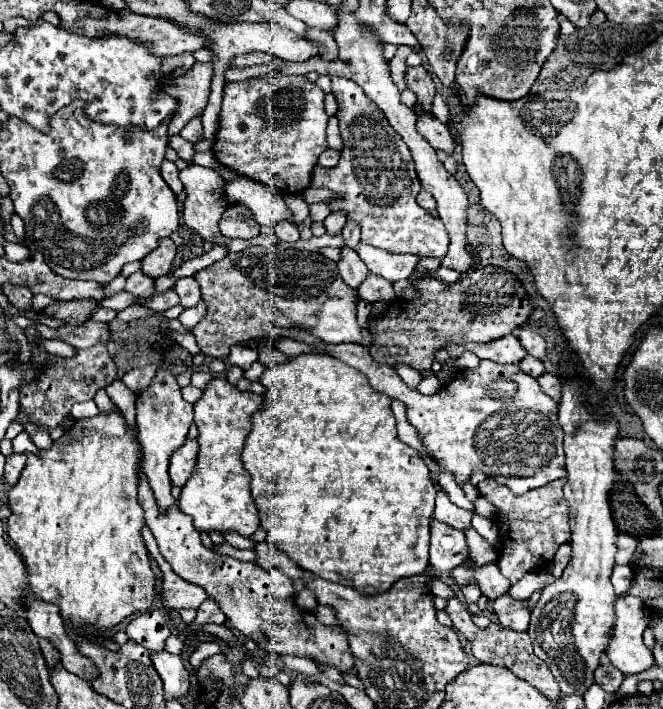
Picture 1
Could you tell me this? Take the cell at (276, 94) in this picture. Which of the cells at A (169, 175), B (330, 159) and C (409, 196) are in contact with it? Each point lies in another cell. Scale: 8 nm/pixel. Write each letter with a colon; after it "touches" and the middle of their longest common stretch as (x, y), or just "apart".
A: apart
B: touches (320, 154)
C: touches (311, 175)

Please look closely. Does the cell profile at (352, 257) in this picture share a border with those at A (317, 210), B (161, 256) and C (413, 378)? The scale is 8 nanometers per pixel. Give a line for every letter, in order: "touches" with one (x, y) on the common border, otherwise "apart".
A: apart
B: apart
C: apart

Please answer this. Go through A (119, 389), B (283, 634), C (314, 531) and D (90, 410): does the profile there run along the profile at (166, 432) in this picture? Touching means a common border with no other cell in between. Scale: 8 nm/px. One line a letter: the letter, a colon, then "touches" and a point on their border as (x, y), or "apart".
A: touches (135, 409)
B: touches (155, 497)
C: apart
D: apart

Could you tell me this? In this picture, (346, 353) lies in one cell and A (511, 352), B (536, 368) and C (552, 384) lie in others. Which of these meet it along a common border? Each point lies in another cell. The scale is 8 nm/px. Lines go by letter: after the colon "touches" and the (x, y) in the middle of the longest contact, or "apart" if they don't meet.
A: touches (499, 362)
B: touches (525, 371)
C: touches (543, 391)

